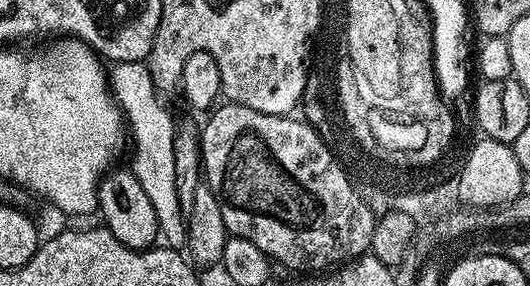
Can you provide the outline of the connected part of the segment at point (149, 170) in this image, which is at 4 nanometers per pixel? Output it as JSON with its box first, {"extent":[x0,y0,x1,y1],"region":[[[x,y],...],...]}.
{"extent":[107,60,187,250],"region":[[[136,60],[113,64],[108,69],[107,79],[109,91],[113,93],[113,98],[121,109],[131,148],[133,144],[132,174],[139,178],[139,186],[143,186],[143,191],[155,209],[155,218],[159,222],[159,233],[164,243],[174,250],[184,249],[187,244],[187,220],[181,211],[179,190],[175,186],[177,132],[173,128],[173,116],[161,105],[162,97],[153,84],[148,63]]]}

